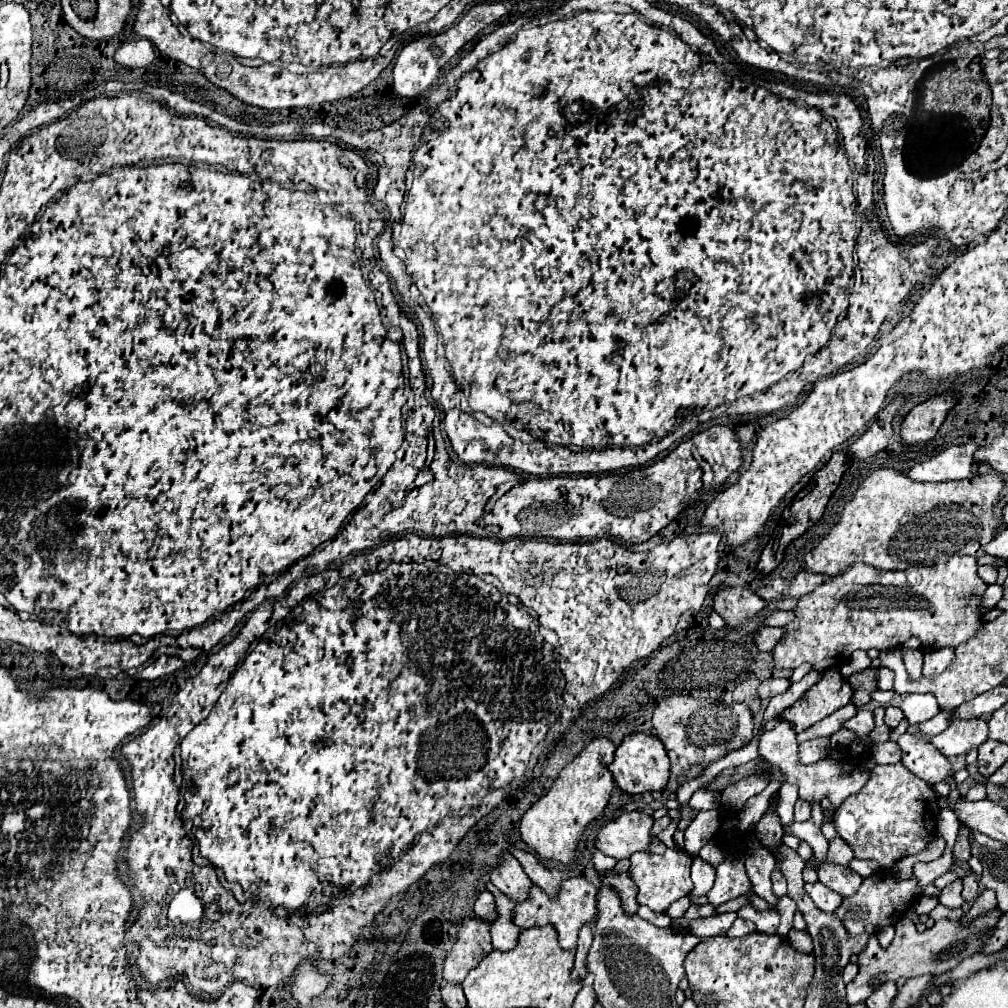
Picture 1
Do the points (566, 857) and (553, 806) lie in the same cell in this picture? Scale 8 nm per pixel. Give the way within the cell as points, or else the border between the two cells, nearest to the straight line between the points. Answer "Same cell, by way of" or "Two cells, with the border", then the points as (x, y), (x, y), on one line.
Same cell, by way of (559, 832)

